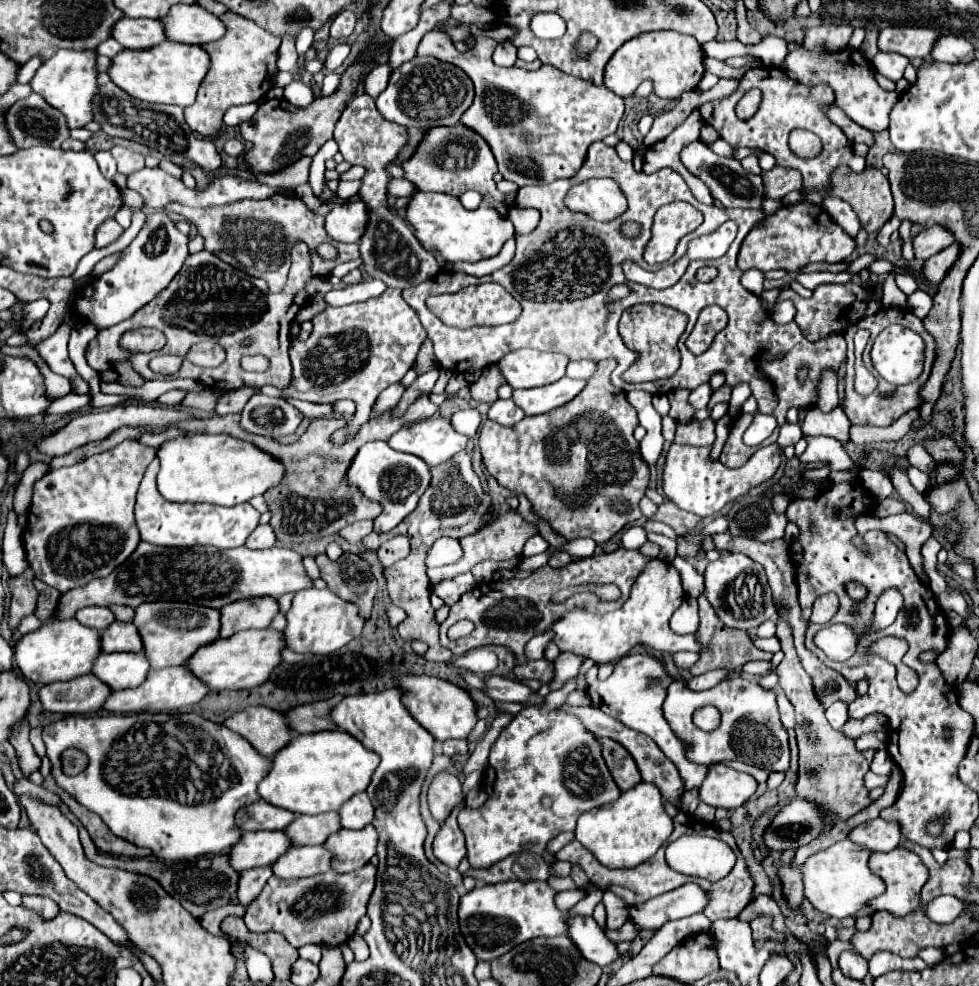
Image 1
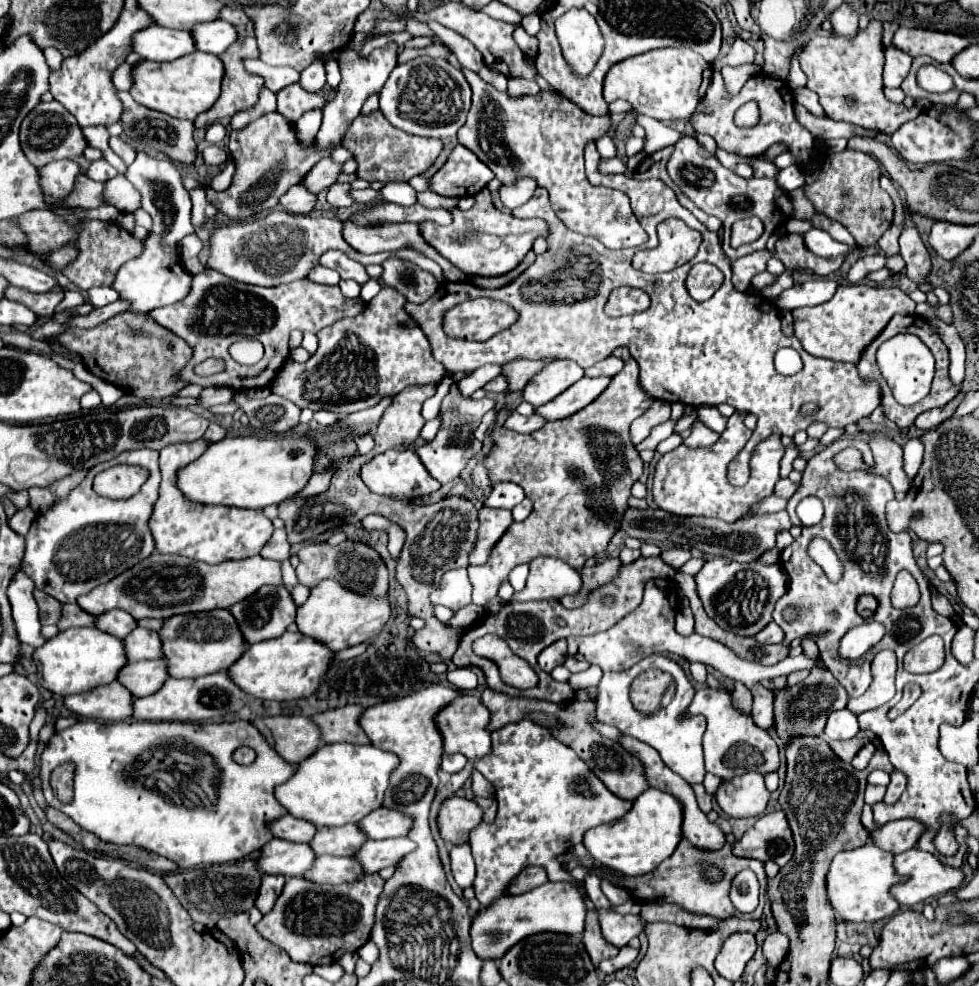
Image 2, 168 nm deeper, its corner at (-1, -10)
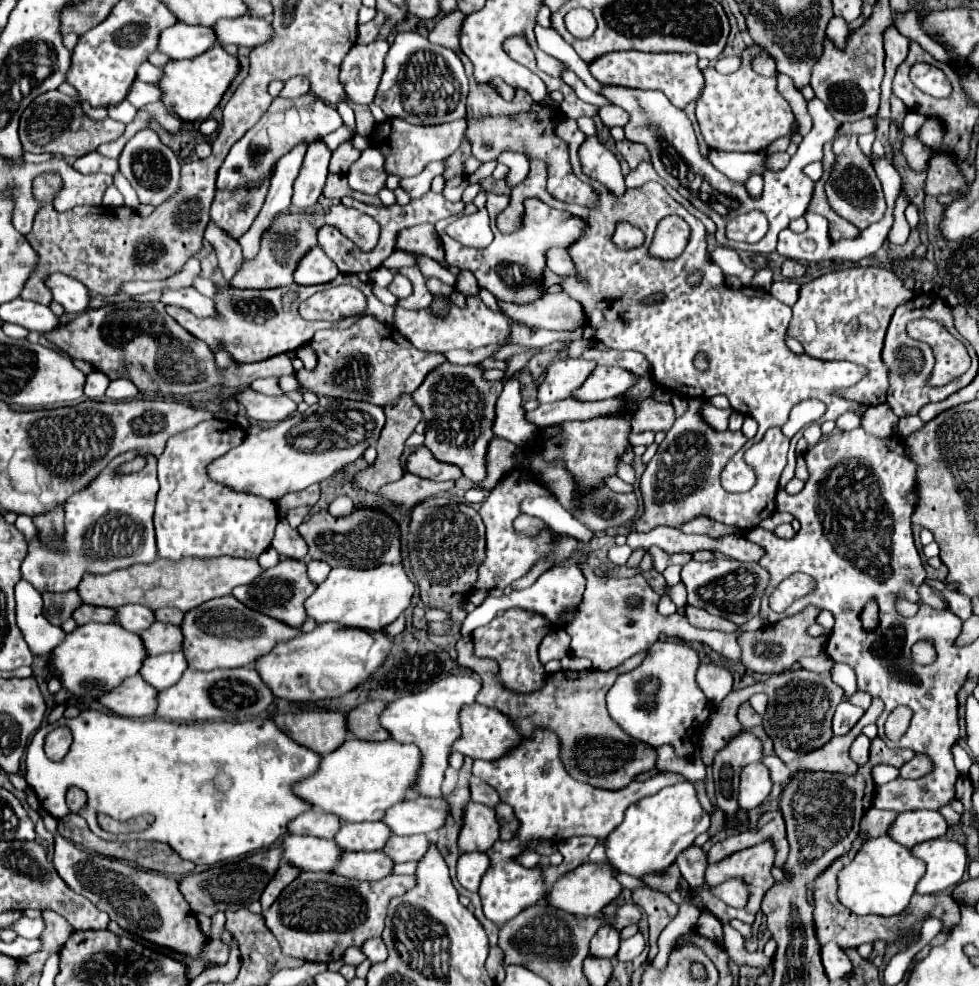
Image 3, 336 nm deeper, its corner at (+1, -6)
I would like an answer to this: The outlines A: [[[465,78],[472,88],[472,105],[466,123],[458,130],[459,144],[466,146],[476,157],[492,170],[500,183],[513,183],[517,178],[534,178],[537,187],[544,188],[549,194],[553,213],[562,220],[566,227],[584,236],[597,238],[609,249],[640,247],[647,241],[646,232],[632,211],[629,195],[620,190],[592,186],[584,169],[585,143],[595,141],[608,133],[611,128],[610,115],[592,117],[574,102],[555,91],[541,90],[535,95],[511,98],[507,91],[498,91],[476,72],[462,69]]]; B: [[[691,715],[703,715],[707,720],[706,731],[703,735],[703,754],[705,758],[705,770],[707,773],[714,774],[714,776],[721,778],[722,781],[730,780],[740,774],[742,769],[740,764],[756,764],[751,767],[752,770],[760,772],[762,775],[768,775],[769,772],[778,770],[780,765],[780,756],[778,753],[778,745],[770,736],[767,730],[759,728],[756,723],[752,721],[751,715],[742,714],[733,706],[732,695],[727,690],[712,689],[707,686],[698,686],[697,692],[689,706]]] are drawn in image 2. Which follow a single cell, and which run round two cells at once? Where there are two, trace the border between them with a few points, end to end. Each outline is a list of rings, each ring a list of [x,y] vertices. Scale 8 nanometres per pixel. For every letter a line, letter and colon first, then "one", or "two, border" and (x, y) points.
A: one
B: one

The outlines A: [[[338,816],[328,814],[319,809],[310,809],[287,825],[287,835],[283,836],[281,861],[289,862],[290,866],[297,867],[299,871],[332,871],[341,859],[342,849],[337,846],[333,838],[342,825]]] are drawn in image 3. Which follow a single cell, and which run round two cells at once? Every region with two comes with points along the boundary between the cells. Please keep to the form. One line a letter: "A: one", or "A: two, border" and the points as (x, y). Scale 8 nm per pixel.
A: two, border (288, 834), (314, 835), (332, 839)

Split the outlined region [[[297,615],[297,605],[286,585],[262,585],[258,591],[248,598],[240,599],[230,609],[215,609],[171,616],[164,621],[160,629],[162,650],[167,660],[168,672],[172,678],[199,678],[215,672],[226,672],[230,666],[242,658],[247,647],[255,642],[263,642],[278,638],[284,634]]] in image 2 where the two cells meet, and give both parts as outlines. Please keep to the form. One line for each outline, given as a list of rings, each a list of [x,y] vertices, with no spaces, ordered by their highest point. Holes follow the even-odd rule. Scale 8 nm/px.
[[[262,585],[258,591],[248,598],[240,599],[230,607],[234,619],[239,622],[240,631],[244,635],[246,645],[278,638],[284,634],[297,615],[297,605],[286,585]]]
[[[220,608],[171,616],[171,618],[165,619],[159,634],[163,654],[167,660],[168,672],[172,678],[199,678],[215,672],[226,672],[234,662],[242,658],[248,647],[244,635],[240,631],[239,622],[234,619],[230,609]]]

